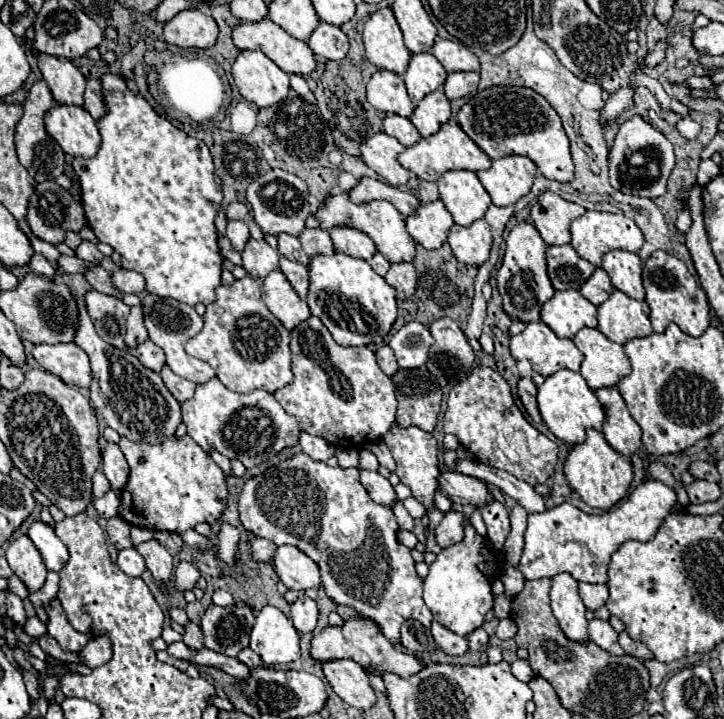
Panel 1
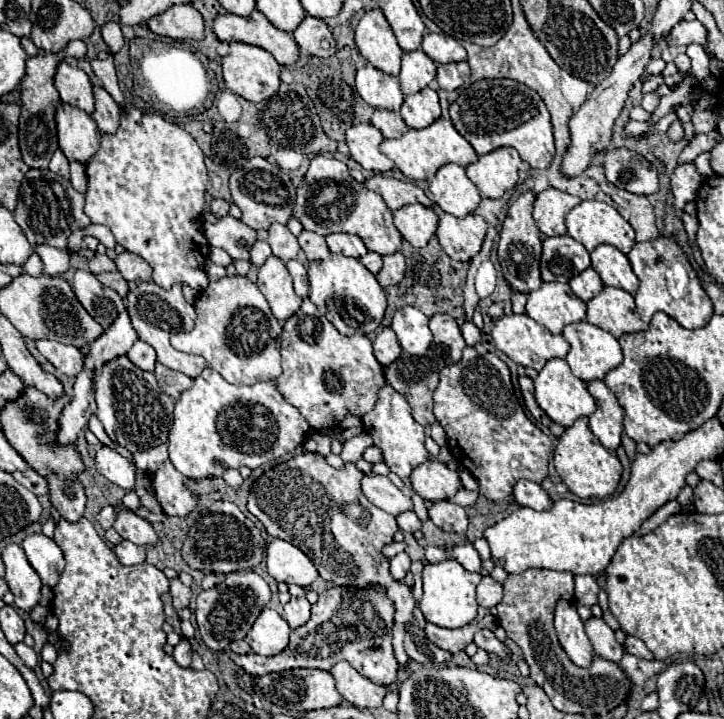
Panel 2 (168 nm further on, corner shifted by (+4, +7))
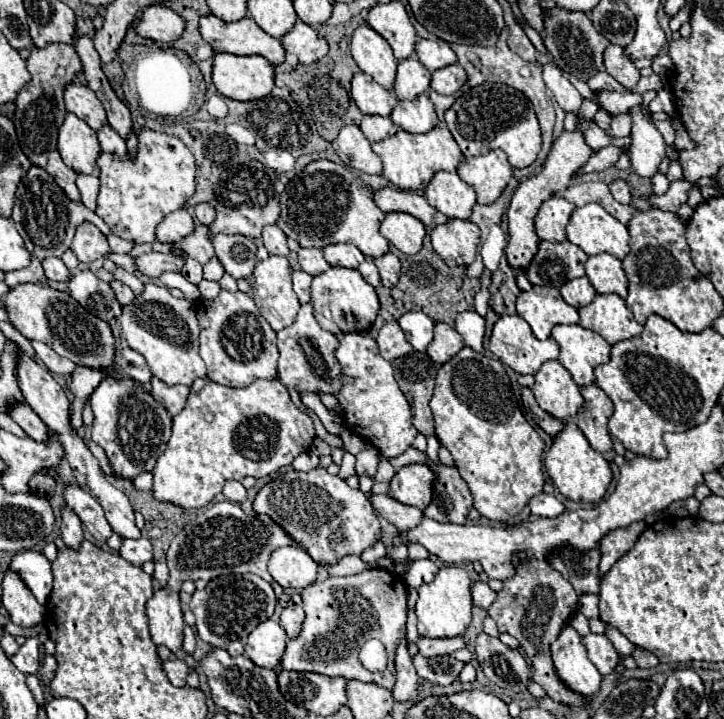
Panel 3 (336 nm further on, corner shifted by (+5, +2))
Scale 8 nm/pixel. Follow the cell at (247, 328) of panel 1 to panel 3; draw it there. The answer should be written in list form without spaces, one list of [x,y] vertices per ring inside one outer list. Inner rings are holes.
[[[220,290],[220,294],[208,302],[200,300],[196,306],[196,316],[200,322],[200,358],[208,366],[208,378],[232,386],[242,388],[250,386],[260,378],[276,378],[278,364],[278,348],[276,348],[276,332],[262,318],[256,302],[246,292],[228,292]]]

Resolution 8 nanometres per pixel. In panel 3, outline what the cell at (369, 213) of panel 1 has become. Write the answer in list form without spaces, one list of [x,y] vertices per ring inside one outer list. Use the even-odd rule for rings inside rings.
[[[330,160],[310,162],[294,180],[288,182],[286,190],[280,194],[280,206],[282,206],[282,212],[278,218],[278,226],[286,236],[294,238],[304,248],[324,248],[336,242],[350,242],[358,246],[364,256],[370,256],[370,258],[380,258],[390,248],[390,242],[380,234],[384,212],[378,210],[378,206],[374,204],[368,186],[364,186],[364,182],[344,164],[334,164]]]

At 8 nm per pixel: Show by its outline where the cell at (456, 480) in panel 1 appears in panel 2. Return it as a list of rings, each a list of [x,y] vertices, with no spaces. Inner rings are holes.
[[[433,459],[417,465],[409,475],[409,481],[411,489],[425,501],[441,501],[453,497],[455,491],[461,489],[457,471],[451,471],[445,463]]]

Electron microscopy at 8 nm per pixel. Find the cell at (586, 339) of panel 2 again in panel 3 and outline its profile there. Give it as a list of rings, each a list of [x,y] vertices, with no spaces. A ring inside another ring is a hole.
[[[578,324],[574,326],[554,326],[552,338],[560,344],[558,362],[572,374],[578,386],[594,384],[594,368],[610,362],[610,344],[596,334]]]

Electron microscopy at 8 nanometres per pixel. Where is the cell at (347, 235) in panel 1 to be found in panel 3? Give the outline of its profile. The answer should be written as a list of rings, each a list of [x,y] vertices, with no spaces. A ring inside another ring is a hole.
[[[328,244],[324,248],[324,258],[330,266],[356,268],[364,260],[364,254],[354,244]]]

